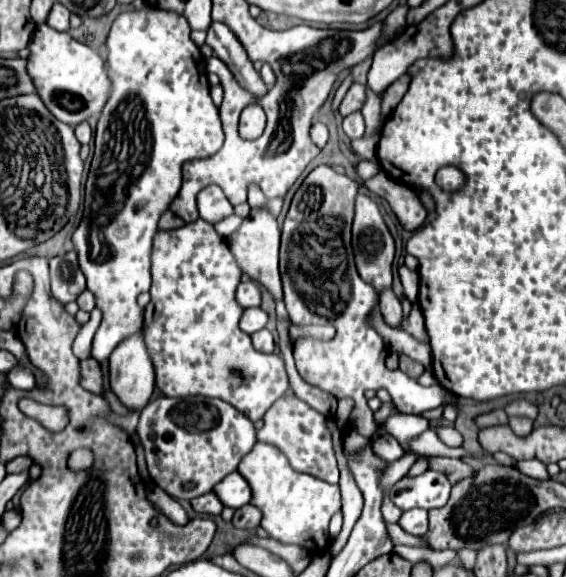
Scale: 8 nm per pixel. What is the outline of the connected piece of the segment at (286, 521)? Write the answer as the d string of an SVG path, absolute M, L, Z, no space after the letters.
M258 442L250 454L238 466L238 472L252 486L252 504L260 506L264 518L260 526L270 538L296 544L310 551L311 555L323 555L329 550L331 536L328 531L330 518L342 508L340 486L316 480L314 476L292 470L288 458L272 444Z

